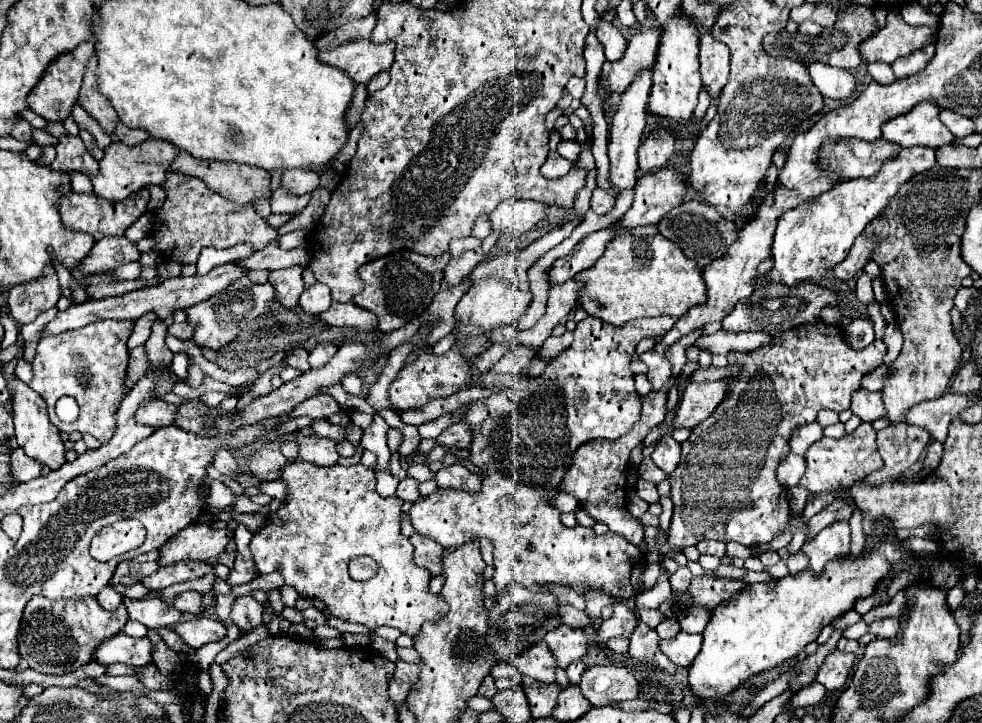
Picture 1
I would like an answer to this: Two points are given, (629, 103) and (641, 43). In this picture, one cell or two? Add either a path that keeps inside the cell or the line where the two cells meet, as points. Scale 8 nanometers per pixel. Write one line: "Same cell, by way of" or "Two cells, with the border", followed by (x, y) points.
Two cells, with the border (618, 96), (623, 94), (625, 89), (635, 80), (635, 77), (638, 77), (644, 70), (652, 72)

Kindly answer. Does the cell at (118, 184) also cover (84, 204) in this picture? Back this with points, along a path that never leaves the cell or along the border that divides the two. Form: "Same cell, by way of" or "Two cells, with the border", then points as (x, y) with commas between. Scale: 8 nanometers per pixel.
Two cells, with the border (93, 193), (107, 201), (119, 202), (126, 200), (132, 194), (147, 187)

